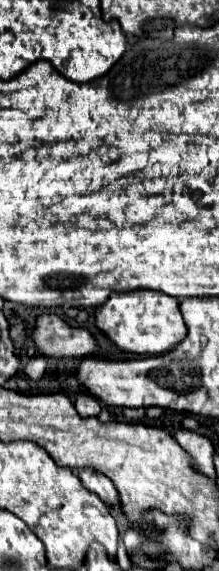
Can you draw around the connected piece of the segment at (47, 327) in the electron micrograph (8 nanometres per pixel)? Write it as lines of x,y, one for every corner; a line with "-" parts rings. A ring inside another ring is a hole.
45,314
37,320
33,340
45,356
87,356
97,350
95,338
83,328
69,328
59,316

